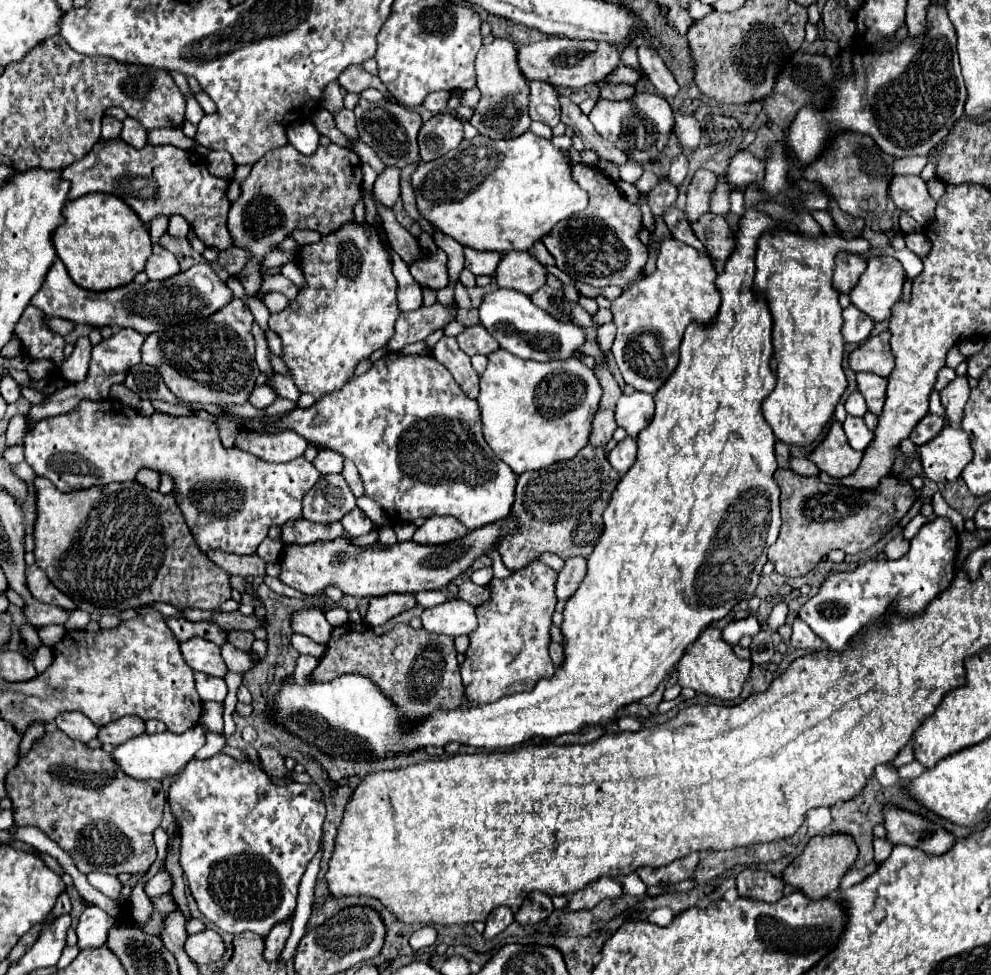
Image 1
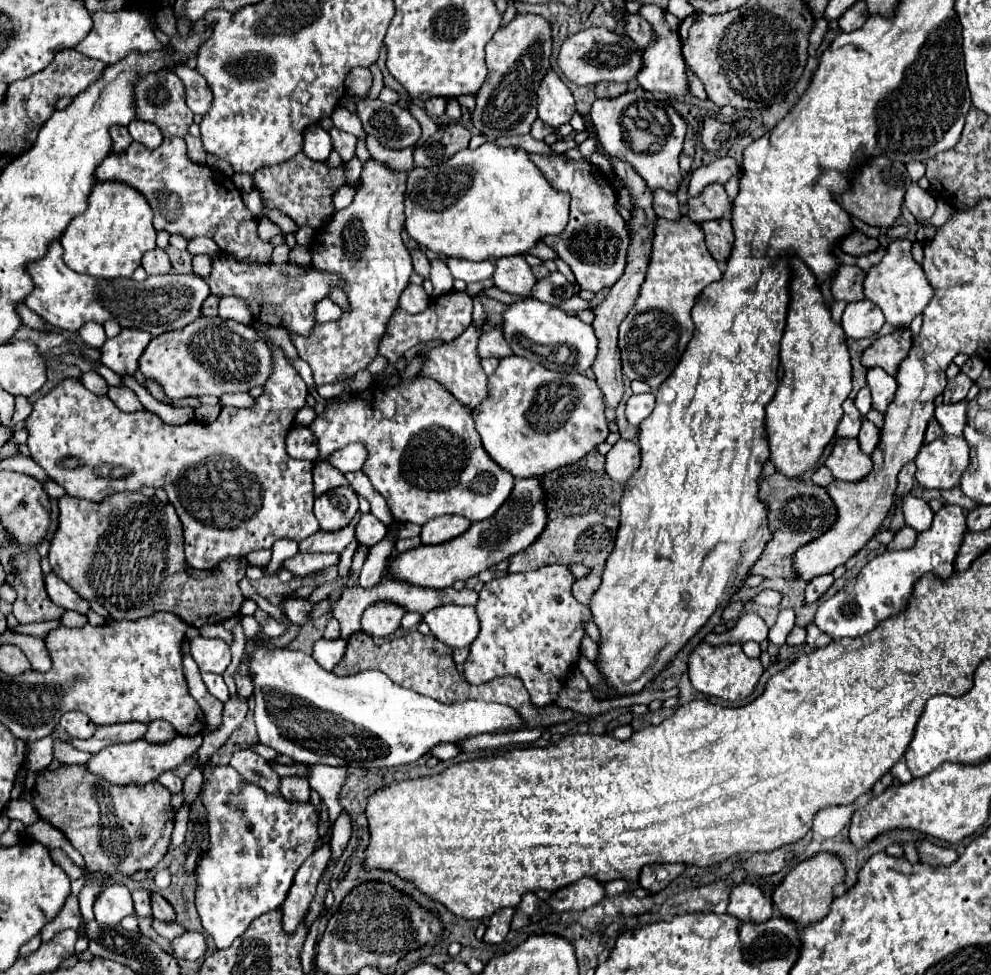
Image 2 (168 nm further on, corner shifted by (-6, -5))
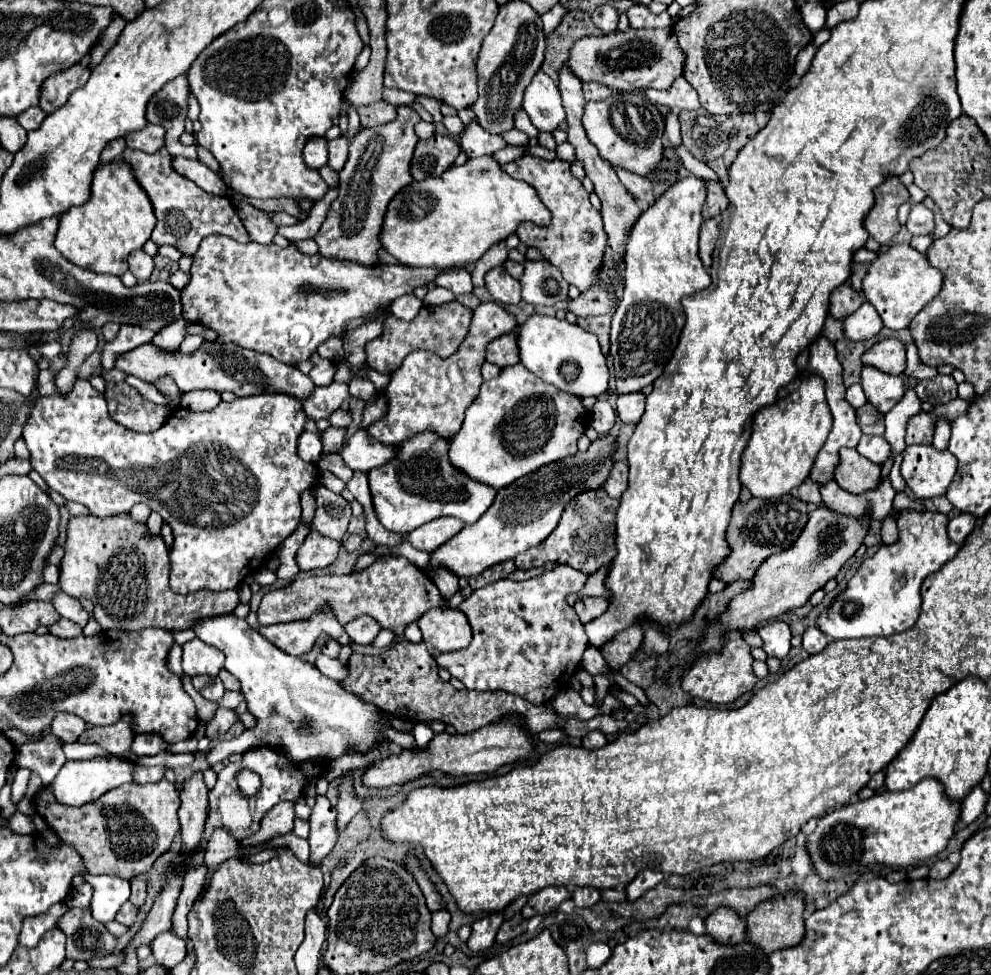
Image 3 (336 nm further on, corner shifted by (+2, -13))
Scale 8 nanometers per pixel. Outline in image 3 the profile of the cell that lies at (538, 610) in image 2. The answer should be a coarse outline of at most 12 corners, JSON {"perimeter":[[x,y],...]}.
{"perimeter":[[560,565],[476,589],[466,649],[436,663],[532,705],[568,687],[588,637]]}

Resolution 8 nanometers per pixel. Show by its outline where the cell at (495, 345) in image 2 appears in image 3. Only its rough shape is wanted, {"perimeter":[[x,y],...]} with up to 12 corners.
{"perimeter":[[516,331],[488,345],[486,361],[500,369],[516,365]]}

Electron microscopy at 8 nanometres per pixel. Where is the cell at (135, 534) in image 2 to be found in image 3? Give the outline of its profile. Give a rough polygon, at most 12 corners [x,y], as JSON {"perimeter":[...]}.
{"perimeter":[[72,517],[60,587],[104,631],[192,629],[236,591],[176,595],[168,547],[122,517]]}

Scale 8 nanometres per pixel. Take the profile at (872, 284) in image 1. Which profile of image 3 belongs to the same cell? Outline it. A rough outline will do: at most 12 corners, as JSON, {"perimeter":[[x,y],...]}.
{"perimeter":[[910,243],[882,251],[862,281],[898,331],[942,289]]}

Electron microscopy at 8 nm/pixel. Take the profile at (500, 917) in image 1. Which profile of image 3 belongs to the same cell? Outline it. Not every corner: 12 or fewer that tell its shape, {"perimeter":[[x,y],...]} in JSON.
{"perimeter":[[502,913],[472,923],[470,951],[488,949],[502,925]]}

